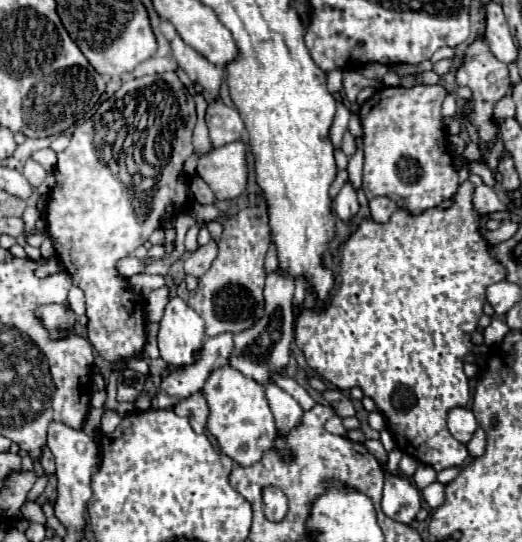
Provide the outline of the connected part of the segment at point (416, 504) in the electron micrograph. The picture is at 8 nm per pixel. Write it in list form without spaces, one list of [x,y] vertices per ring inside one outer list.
[[[381,464],[381,468],[385,474],[383,500],[381,500],[383,512],[397,522],[411,524],[421,508],[419,490],[403,474],[391,474],[387,470],[387,464]]]

